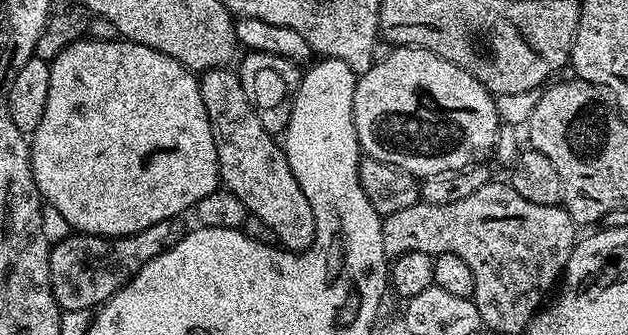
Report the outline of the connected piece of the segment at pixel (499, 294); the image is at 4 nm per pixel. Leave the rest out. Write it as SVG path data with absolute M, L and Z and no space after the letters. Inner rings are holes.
M491 182L480 186L480 190L475 190L468 198L463 198L461 202L451 202L449 206L432 206L419 202L404 210L396 210L396 214L383 219L382 233L384 250L390 258L403 256L409 252L423 252L432 257L440 254L457 254L459 258L464 258L464 262L468 262L468 266L472 269L472 278L476 278L476 289L480 290L480 296L482 292L480 307L486 314L490 312L533 314L539 311L547 303L552 289L565 273L568 258L580 236L574 219L569 216L565 208L556 204L536 206L536 202L520 198L520 194L516 194L516 190L506 182L502 184Z

